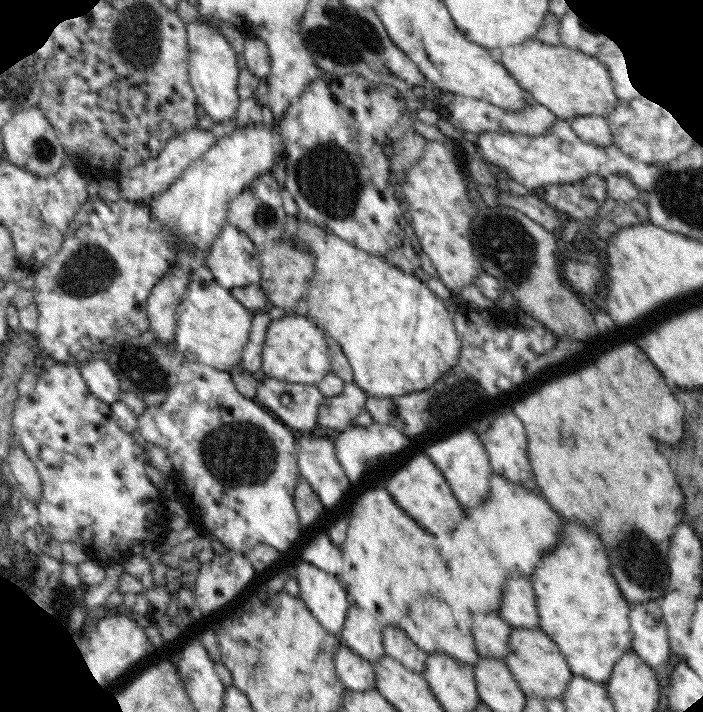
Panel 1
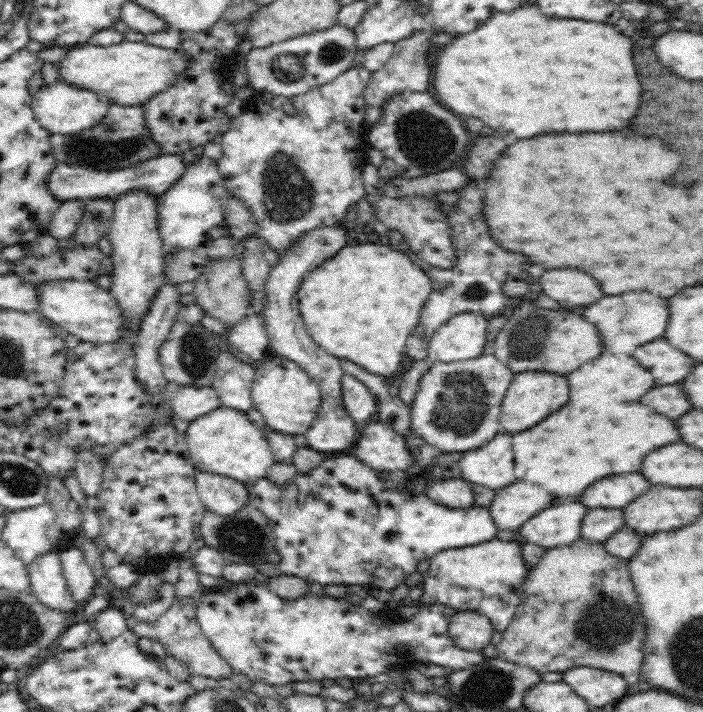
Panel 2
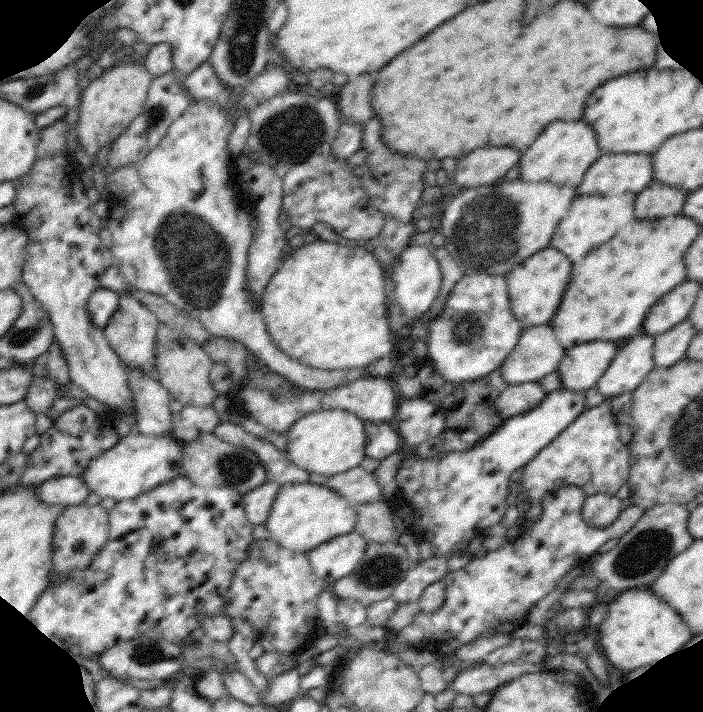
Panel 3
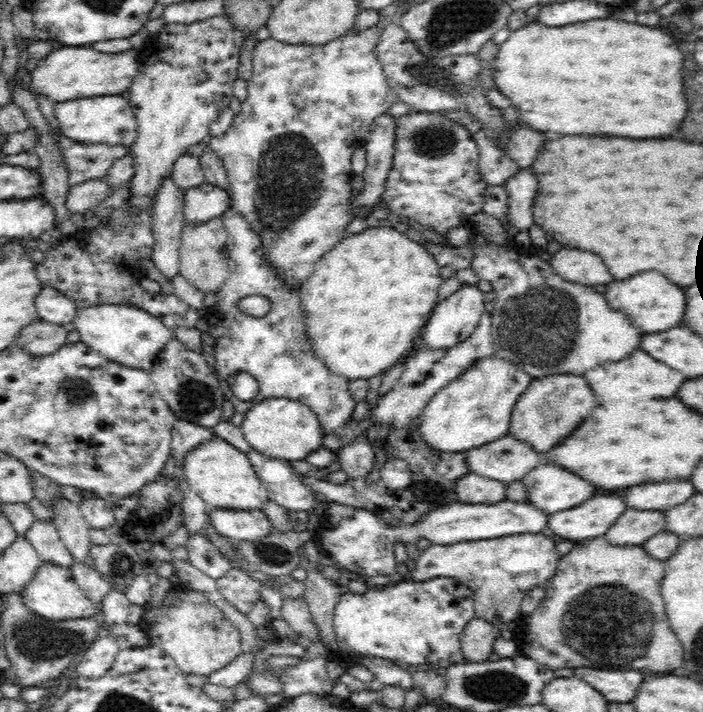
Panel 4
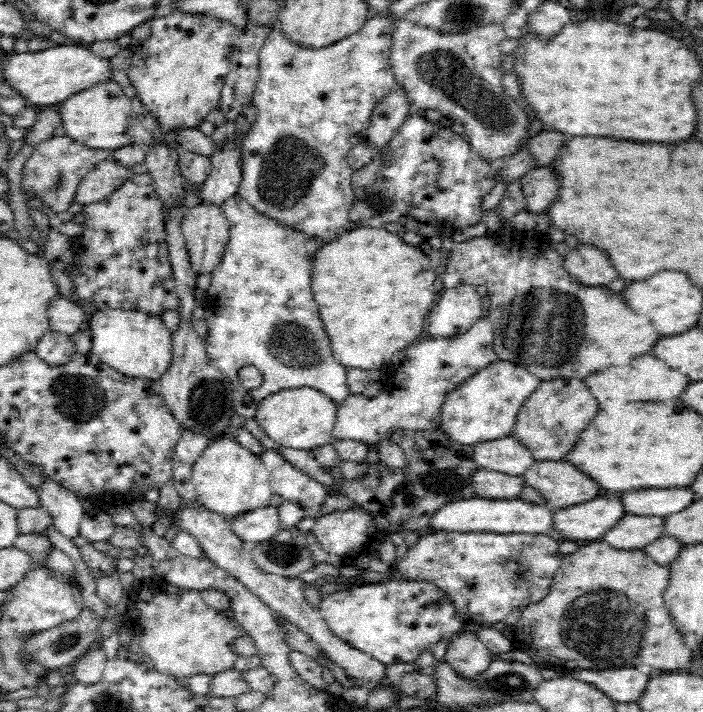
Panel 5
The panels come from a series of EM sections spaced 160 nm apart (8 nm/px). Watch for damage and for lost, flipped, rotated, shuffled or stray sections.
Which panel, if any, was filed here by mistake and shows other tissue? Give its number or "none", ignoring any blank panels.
none

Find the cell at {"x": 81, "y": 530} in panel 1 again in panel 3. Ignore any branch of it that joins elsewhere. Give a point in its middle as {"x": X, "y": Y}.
{"x": 494, "y": 593}

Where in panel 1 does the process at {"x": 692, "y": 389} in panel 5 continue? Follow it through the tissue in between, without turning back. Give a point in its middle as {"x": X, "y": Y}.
{"x": 489, "y": 632}

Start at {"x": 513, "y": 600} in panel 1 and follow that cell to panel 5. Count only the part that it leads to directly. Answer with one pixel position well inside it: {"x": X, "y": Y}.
{"x": 694, "y": 353}

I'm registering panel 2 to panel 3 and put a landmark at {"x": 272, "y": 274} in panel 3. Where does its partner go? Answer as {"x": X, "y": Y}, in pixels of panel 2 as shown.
{"x": 346, "y": 240}

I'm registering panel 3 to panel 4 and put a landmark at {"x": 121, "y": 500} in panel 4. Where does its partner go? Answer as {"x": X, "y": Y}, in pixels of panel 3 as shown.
{"x": 247, "y": 609}

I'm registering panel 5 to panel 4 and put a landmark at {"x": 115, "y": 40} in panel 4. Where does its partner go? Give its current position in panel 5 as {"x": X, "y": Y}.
{"x": 110, "y": 41}

